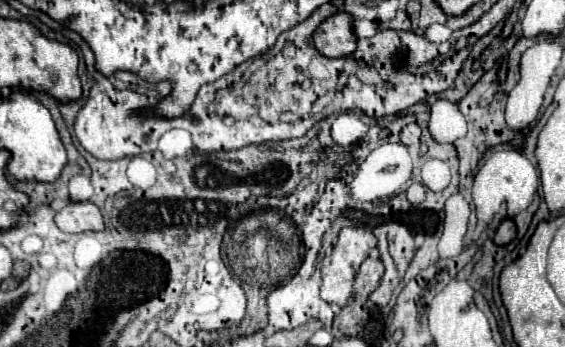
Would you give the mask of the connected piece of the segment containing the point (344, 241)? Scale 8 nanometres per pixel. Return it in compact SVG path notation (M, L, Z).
M365 226L344 227L330 255L330 263L322 265L320 295L326 303L344 307L352 295L352 283L358 267L376 247L376 237Z

